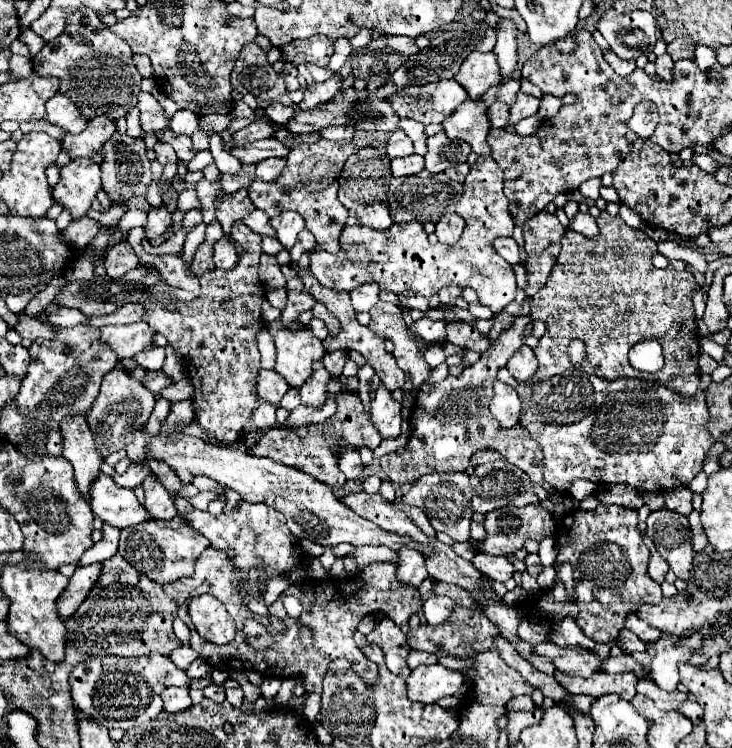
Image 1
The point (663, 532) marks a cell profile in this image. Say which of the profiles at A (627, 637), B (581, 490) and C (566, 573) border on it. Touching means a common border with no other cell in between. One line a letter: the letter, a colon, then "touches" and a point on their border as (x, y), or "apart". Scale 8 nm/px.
A: apart
B: apart
C: apart

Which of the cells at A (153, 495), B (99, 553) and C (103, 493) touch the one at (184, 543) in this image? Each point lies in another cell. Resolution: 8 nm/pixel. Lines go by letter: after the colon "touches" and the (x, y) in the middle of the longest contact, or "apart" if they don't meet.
A: touches (164, 519)
B: touches (117, 541)
C: touches (135, 525)

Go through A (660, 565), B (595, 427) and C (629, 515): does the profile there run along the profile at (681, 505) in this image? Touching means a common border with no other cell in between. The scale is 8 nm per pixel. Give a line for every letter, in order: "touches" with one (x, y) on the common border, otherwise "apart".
A: apart
B: touches (675, 487)
C: apart

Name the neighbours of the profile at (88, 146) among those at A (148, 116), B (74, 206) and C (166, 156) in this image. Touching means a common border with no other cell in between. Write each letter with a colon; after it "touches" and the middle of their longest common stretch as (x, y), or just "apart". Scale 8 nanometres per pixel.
A: apart
B: touches (86, 157)
C: apart

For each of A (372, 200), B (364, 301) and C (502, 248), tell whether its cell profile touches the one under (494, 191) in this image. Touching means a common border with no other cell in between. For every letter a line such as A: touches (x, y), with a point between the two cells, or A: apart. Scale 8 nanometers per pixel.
A: touches (370, 227)
B: touches (365, 283)
C: touches (496, 251)

